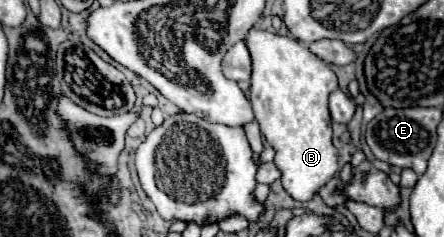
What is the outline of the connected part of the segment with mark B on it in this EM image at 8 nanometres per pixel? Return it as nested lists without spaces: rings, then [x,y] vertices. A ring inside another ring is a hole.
[[[251,28],[245,44],[253,60],[249,100],[265,140],[277,150],[275,164],[281,170],[285,192],[307,202],[337,172],[337,152],[331,144],[331,116],[327,98],[337,90],[337,74],[299,40]]]

